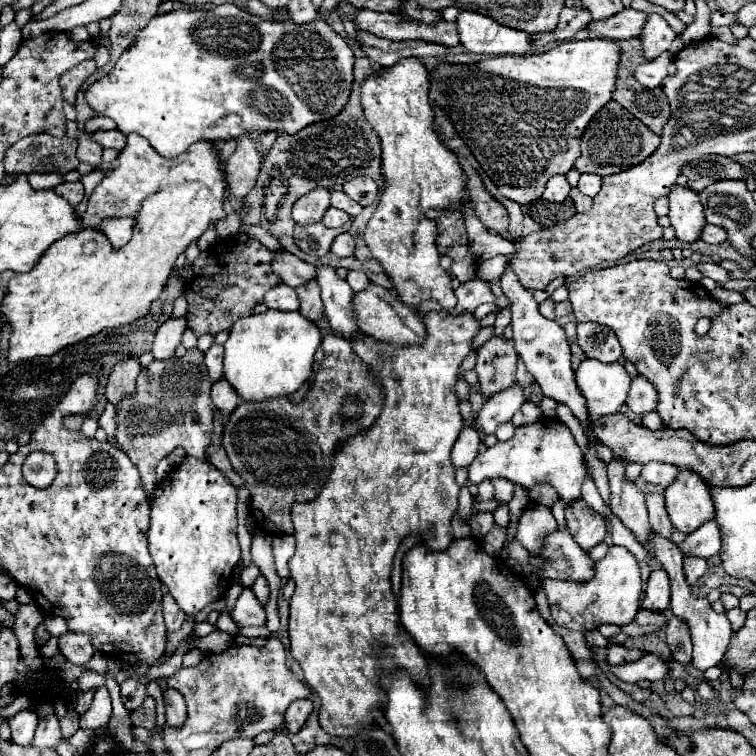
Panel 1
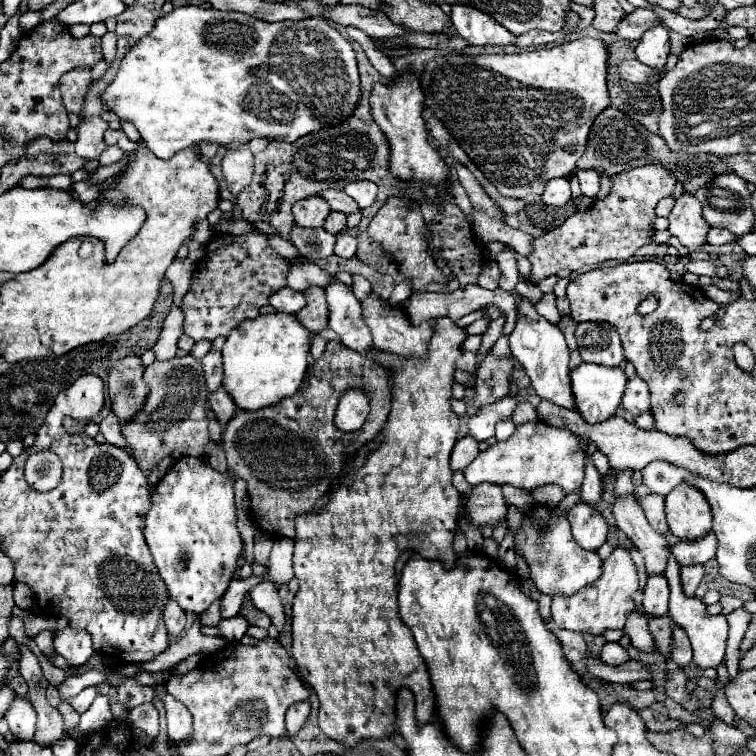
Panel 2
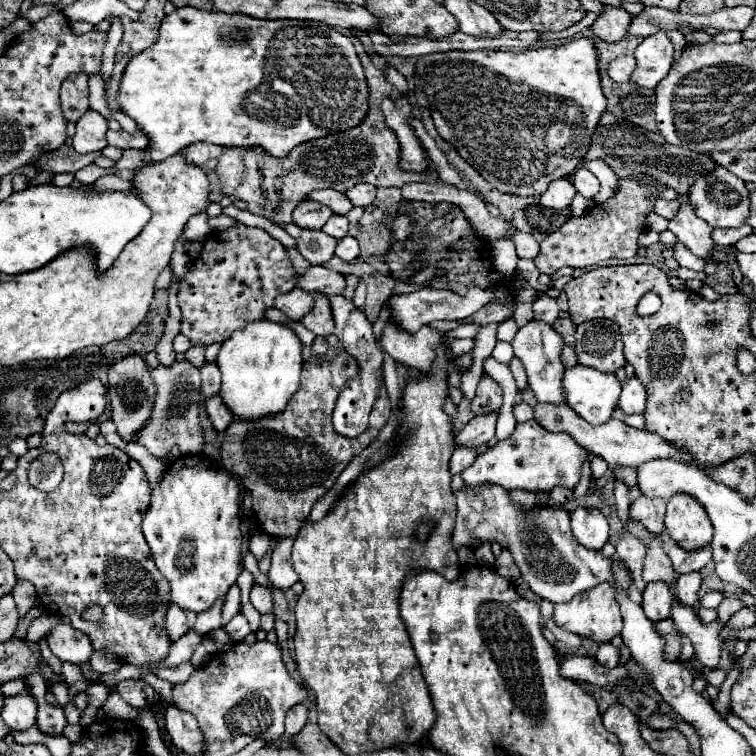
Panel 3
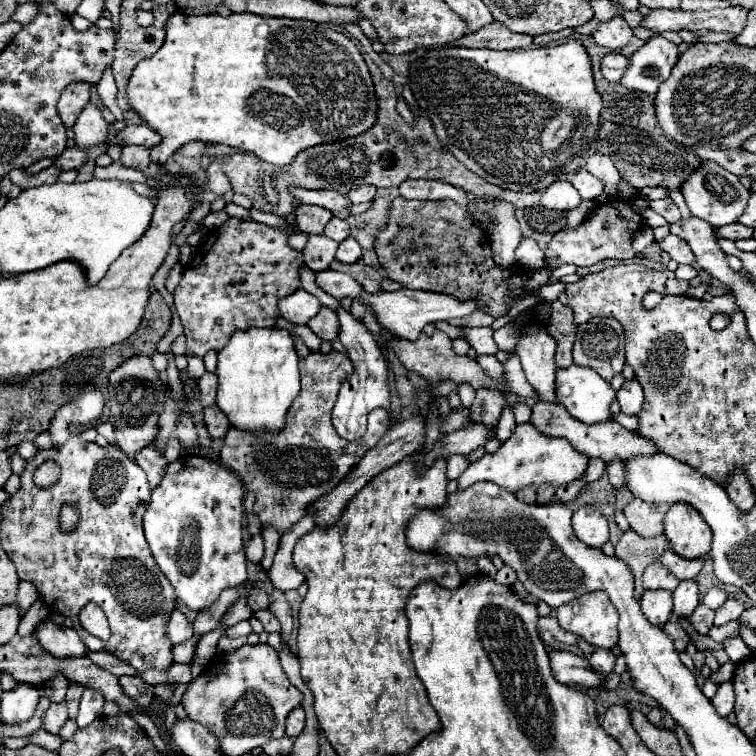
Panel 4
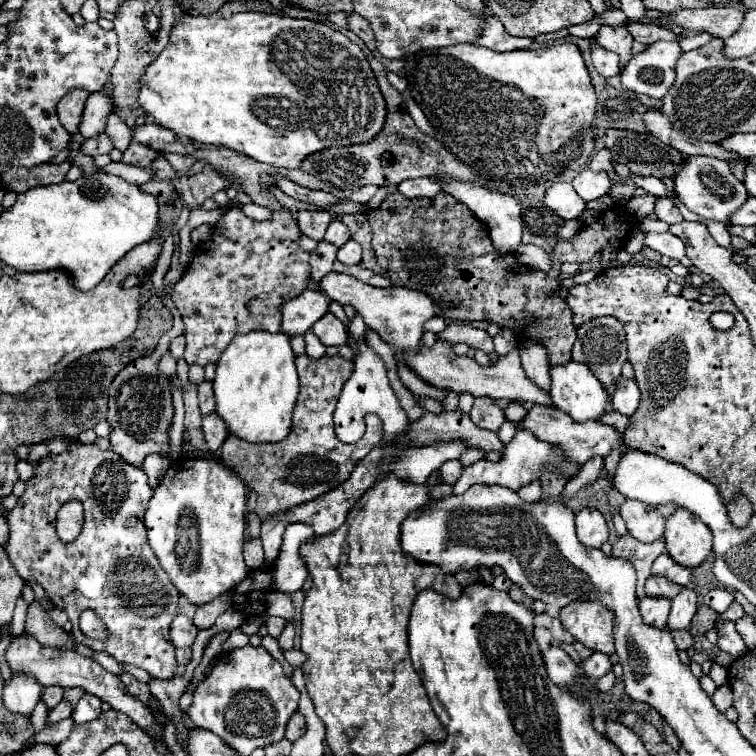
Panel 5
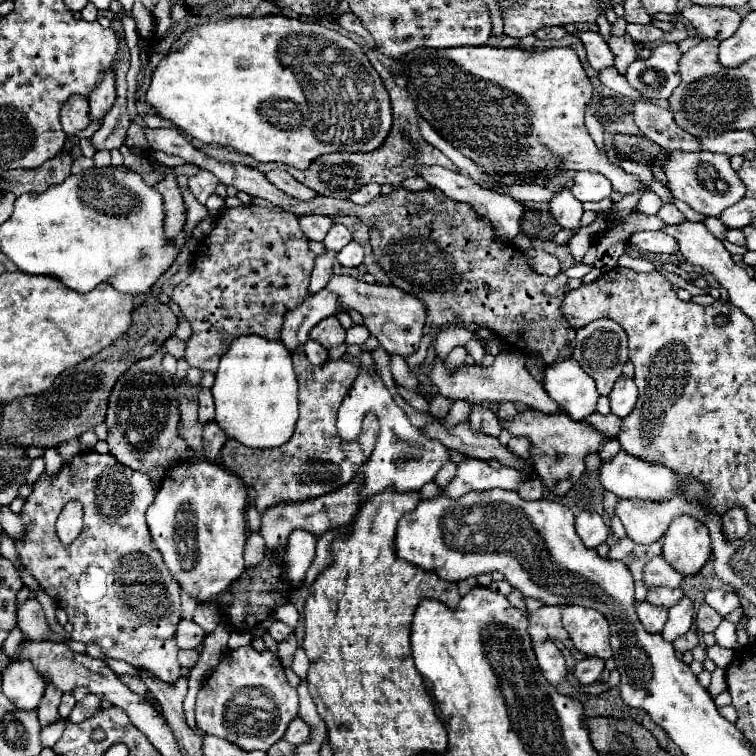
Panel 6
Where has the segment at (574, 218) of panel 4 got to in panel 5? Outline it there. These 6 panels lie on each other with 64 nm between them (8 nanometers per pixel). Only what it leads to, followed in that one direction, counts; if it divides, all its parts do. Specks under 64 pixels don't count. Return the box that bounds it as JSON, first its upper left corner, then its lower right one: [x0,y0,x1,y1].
[557,220,581,239]

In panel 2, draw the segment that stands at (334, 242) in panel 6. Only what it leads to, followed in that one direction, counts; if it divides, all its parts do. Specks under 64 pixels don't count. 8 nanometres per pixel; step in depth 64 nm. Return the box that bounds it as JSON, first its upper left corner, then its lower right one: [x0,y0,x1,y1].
[324,212,346,234]

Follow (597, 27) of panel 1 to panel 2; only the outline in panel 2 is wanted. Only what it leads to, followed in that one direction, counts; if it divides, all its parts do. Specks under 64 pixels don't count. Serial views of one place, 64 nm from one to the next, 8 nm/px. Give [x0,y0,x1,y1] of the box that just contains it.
[616,8,662,40]

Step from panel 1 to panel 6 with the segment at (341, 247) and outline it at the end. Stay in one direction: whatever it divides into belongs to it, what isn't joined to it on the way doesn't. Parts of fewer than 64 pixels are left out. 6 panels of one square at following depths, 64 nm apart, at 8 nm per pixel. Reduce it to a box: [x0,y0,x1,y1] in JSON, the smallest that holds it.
[338,242,364,266]

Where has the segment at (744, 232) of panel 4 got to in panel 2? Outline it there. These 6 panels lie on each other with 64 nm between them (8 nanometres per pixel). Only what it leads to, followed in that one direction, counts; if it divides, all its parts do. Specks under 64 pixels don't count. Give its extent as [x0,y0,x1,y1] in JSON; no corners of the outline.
[708,228,736,244]

